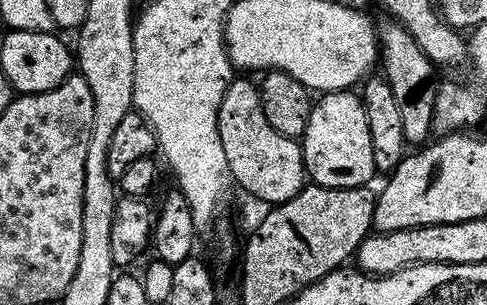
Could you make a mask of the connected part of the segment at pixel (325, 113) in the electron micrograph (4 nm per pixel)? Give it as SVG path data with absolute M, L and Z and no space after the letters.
M352 90L325 92L313 103L310 122L306 122L302 137L304 170L311 183L327 188L363 188L376 172L364 102L354 93Z

